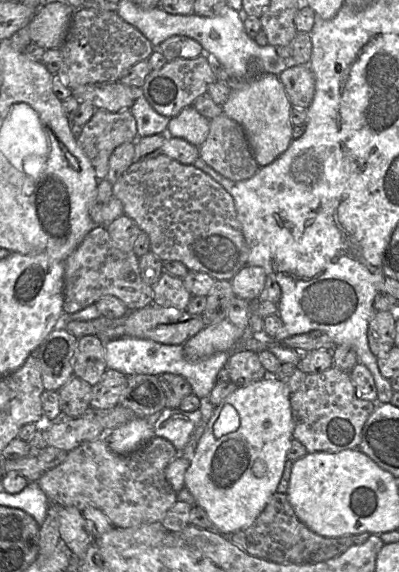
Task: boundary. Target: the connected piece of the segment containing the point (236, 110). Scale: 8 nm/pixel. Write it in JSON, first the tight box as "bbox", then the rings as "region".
{"bbox":[223,74,293,167],"region":[[[263,74],[233,89],[223,105],[223,113],[243,127],[255,160],[260,167],[264,167],[280,157],[293,141],[291,108],[279,77],[275,74]]]}

